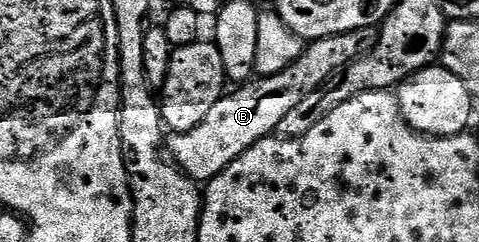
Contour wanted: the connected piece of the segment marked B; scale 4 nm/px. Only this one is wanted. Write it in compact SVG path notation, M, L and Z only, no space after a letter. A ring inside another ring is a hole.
M361 28L355 32L345 32L329 36L323 40L307 43L300 58L292 62L280 74L263 76L227 91L222 99L208 110L204 122L187 132L176 132L169 137L168 155L187 176L195 182L208 182L216 178L244 150L260 142L265 136L277 133L280 121L308 94L321 88L335 74L347 68L353 60L360 59L374 49L378 41L378 28Z

